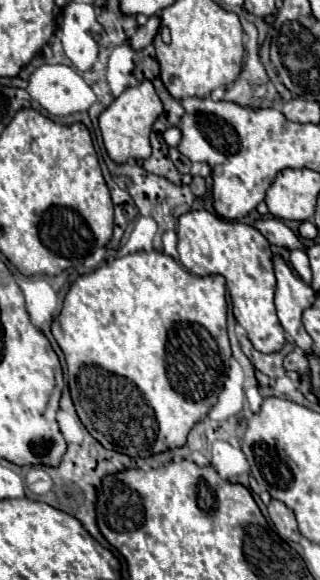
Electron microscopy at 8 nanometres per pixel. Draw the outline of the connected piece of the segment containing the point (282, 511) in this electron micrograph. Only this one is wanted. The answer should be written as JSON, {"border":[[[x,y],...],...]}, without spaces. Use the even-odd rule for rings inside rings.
{"border":[[[271,499],[267,511],[269,511],[269,517],[271,517],[281,539],[285,539],[285,541],[299,541],[301,539],[301,533],[297,529],[297,521],[295,521],[295,513],[291,509],[287,509],[281,501]]]}

